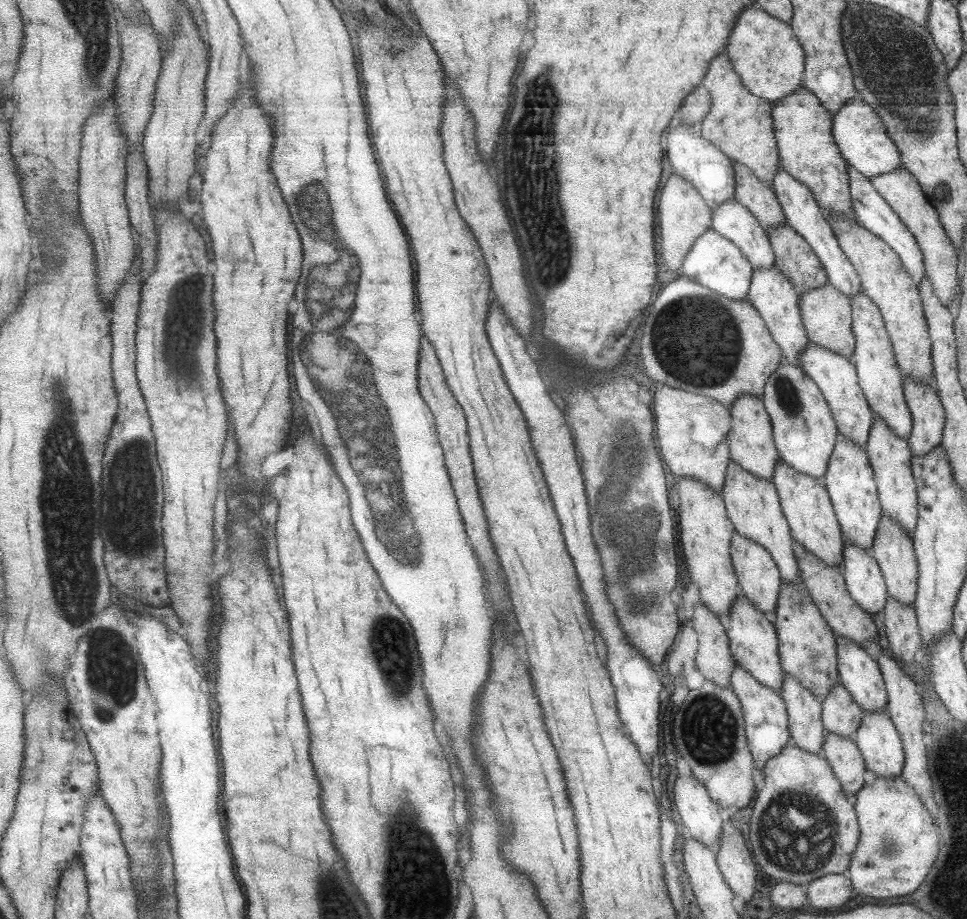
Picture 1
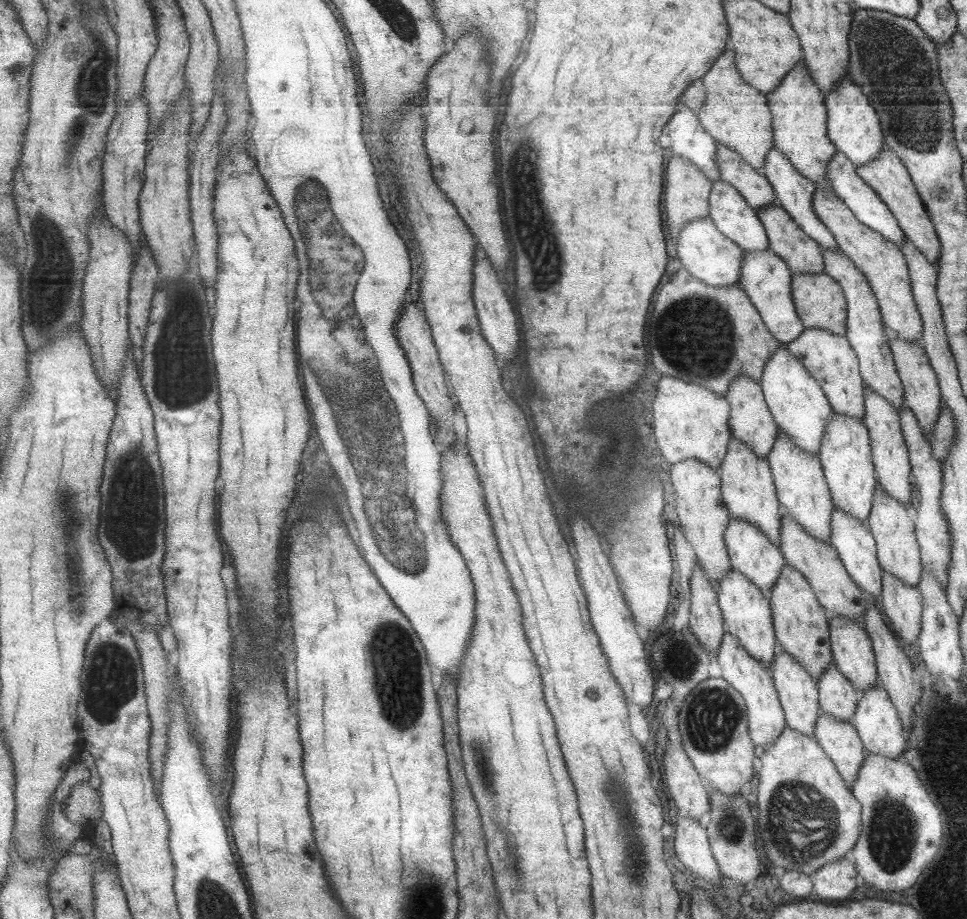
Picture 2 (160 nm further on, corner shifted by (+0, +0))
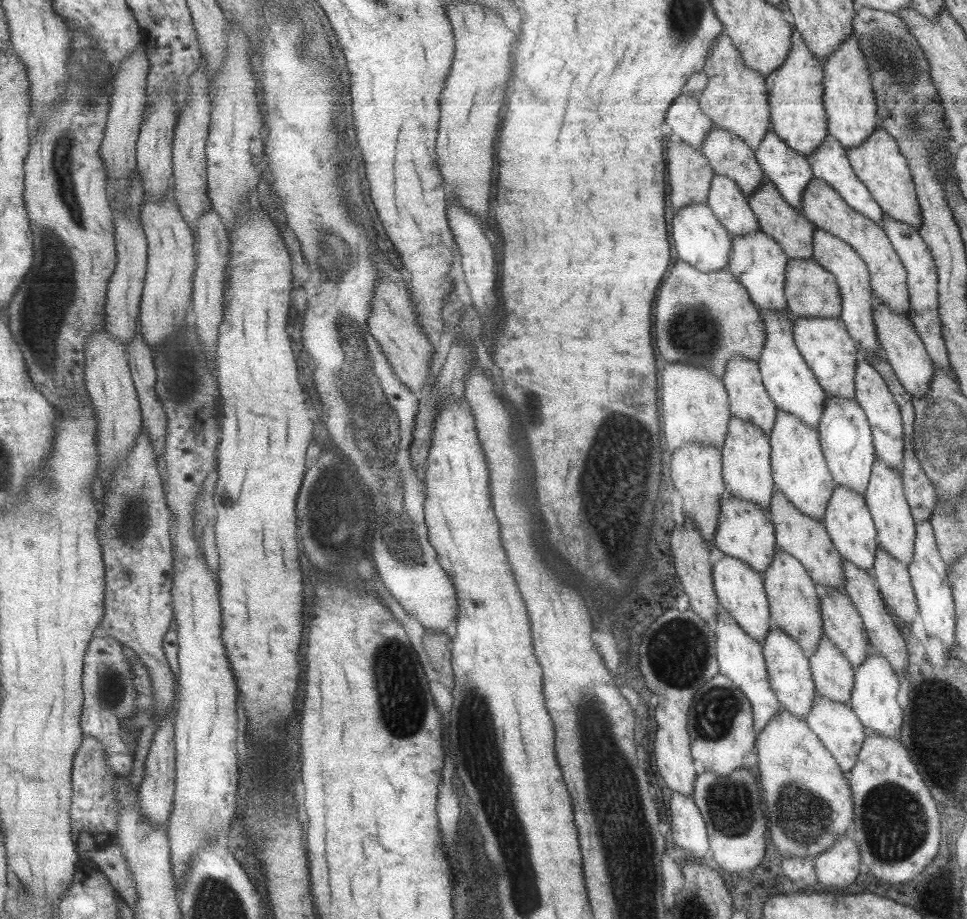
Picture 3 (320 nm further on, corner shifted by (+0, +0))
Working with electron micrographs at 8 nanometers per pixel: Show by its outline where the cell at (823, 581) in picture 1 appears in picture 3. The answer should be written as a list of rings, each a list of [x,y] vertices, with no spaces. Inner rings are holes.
[[[777,488],[774,489],[768,508],[772,518],[776,546],[796,558],[803,565],[807,574],[817,584],[818,589],[823,586],[843,591],[842,558],[834,549],[823,522],[800,513]]]

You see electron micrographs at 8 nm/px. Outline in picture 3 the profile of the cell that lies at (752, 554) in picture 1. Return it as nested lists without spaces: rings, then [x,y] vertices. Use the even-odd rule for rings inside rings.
[[[726,493],[720,500],[718,523],[712,542],[724,555],[742,560],[759,574],[769,566],[776,547],[773,525],[769,523],[763,509],[754,502]]]

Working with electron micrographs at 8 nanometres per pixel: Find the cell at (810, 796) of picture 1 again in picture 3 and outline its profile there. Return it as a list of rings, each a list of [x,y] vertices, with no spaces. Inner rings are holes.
[[[779,708],[760,732],[756,733],[753,750],[759,759],[756,765],[761,778],[761,796],[767,808],[765,816],[769,836],[781,856],[785,859],[793,856],[811,859],[836,843],[837,837],[844,835],[845,829],[852,823],[852,794],[847,775],[842,773],[831,753],[825,750],[807,723]]]

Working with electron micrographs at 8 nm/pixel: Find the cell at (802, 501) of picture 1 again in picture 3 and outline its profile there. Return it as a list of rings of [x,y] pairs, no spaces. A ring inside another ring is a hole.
[[[776,409],[775,422],[768,439],[770,469],[775,488],[779,489],[800,513],[821,521],[836,484],[822,455],[818,432],[813,427],[801,424],[794,414]]]

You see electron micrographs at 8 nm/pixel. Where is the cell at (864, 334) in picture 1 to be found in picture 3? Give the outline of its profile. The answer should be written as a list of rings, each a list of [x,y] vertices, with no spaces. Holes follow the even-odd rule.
[[[815,228],[812,234],[812,258],[835,278],[841,297],[839,317],[845,323],[849,336],[870,355],[882,352],[872,321],[872,308],[876,299],[869,285],[870,274],[862,258],[840,238],[820,228]]]

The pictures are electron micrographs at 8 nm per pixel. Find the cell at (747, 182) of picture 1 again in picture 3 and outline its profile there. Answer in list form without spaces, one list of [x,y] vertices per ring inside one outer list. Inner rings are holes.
[[[712,125],[699,148],[712,172],[729,178],[745,196],[766,180],[751,148],[728,130]]]

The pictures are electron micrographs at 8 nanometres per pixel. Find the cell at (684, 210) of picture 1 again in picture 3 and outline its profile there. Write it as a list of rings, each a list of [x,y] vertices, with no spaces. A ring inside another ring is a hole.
[[[668,142],[669,202],[674,211],[691,203],[705,203],[714,173],[707,160],[684,142]]]

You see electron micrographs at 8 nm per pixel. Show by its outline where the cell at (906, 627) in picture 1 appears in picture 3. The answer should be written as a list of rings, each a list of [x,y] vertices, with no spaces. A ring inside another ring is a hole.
[[[877,546],[871,575],[882,601],[893,609],[901,622],[909,626],[918,608],[906,566]]]

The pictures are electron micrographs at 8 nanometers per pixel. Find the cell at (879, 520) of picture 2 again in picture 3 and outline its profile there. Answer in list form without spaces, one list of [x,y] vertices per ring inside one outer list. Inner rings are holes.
[[[875,458],[868,485],[863,494],[864,499],[876,528],[878,546],[886,550],[896,561],[907,566],[913,556],[915,531],[914,518],[911,516],[902,488],[900,473],[895,469],[890,469],[890,466],[887,466],[885,462]]]

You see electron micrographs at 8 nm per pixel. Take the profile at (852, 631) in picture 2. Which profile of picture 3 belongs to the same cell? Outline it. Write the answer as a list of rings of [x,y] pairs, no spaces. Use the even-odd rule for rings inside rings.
[[[819,588],[819,606],[825,638],[839,649],[843,658],[855,668],[861,666],[867,652],[868,637],[862,618],[844,591]]]

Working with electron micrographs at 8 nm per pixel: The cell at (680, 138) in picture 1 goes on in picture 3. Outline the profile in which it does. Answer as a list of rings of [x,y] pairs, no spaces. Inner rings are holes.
[[[680,93],[667,107],[665,122],[681,142],[700,152],[703,137],[711,130],[712,122],[701,112],[695,97]]]

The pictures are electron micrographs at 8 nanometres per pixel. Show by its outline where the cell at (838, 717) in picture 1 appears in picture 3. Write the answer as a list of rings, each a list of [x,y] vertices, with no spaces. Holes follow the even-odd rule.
[[[821,636],[817,648],[808,658],[816,695],[829,702],[849,705],[854,681],[853,667],[841,656],[829,638]]]

